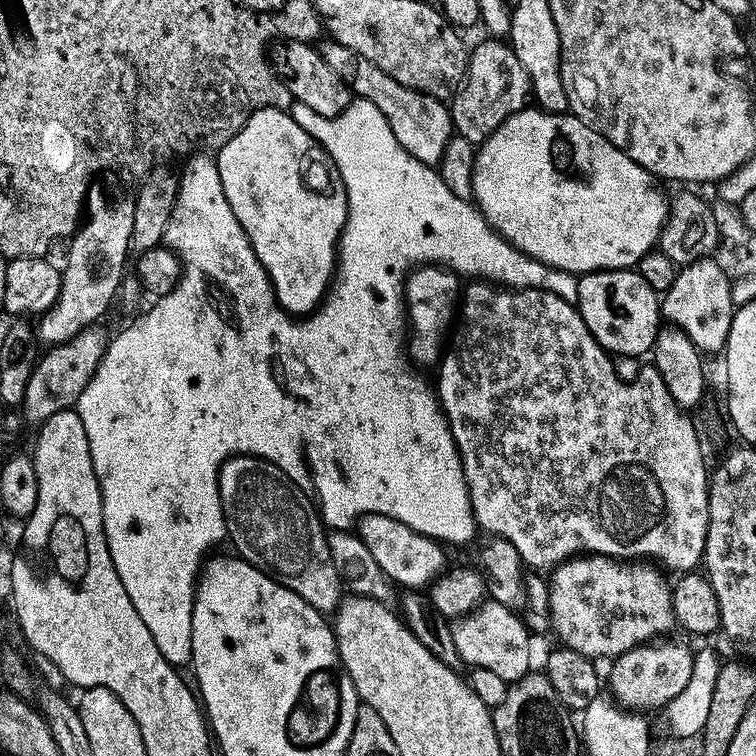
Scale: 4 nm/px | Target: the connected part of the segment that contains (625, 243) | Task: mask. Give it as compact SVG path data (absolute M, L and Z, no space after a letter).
M525 106L521 112L505 118L502 126L498 126L498 130L494 130L494 134L490 134L487 140L479 145L477 152L480 153L477 156L475 153L470 164L470 196L479 215L485 221L488 219L497 228L495 231L504 236L517 250L544 263L545 266L575 274L601 272L607 268L632 268L639 265L640 259L657 247L664 219L668 216L668 200L660 193L661 185L645 168L638 166L638 162L634 162L625 152L615 148L605 136L594 131L590 125L583 124L577 116L547 112L536 106Z

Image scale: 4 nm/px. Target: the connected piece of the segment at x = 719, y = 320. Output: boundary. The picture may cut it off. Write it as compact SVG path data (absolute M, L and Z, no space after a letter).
M716 258L695 260L694 262L683 265L677 271L674 278L674 286L670 286L670 290L663 293L660 300L661 317L671 327L684 331L686 337L690 338L690 342L701 353L723 353L727 342L727 335L730 334L734 311L734 305L732 303L734 285L731 282L733 283L729 273L726 271L725 265L723 268L716 261Z

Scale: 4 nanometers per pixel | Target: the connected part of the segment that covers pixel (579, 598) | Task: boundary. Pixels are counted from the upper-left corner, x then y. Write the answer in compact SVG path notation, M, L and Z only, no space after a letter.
M581 554L559 564L553 569L549 581L551 631L560 639L559 643L589 658L615 658L639 644L667 637L671 633L668 631L677 627L672 609L672 590L669 581L664 581L655 570L648 562L621 562L595 554Z

